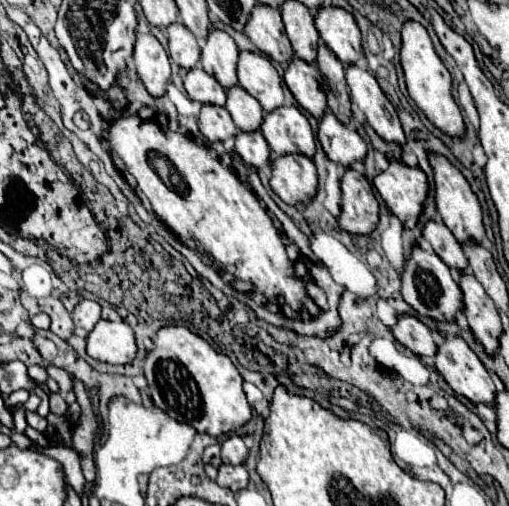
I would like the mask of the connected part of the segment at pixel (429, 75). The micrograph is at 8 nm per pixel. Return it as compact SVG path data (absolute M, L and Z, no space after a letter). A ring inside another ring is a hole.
M406 23L402 29L402 51L400 51L400 61L406 77L406 87L412 97L412 101L418 105L418 109L428 117L428 121L440 129L444 135L458 139L464 137L464 121L458 105L452 99L452 77L440 57L436 55L432 41L426 33L426 29L420 23Z

